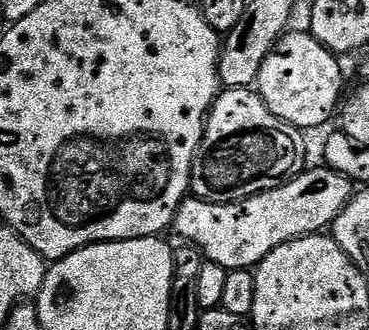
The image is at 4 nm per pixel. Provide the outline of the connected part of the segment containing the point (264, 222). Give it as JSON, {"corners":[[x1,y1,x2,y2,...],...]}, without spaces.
{"corners":[[308,167,300,177,294,177,276,189,258,193,244,201,207,201,203,197,188,195,181,203,175,216,173,233,184,237,188,246,194,247,203,254,204,258,228,271,233,269,251,269,258,266,277,247,287,241,296,241,298,237,309,237,322,234,330,230,341,211,351,202,353,196,353,182,351,178,341,175,336,169]]}

